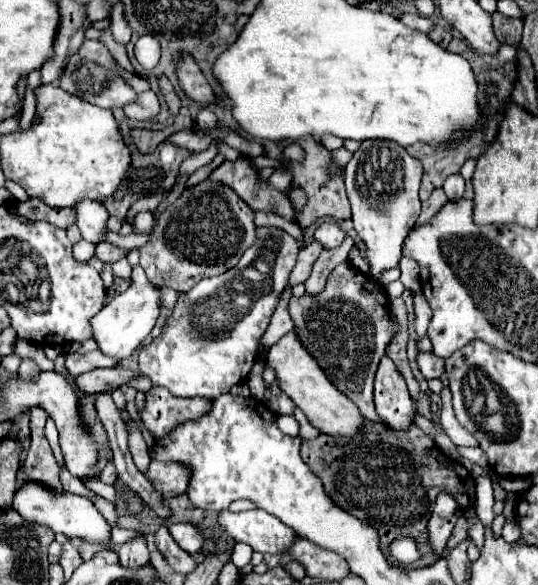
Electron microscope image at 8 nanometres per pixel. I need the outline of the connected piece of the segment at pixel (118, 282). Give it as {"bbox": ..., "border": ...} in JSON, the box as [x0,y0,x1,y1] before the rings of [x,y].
{"bbox":[106,278,132,300],"border":[[[114,278],[112,286],[110,286],[110,288],[106,288],[106,300],[114,298],[116,294],[122,294],[122,292],[124,292],[126,288],[130,288],[130,284],[132,284],[132,280],[124,280],[124,278]]]}

